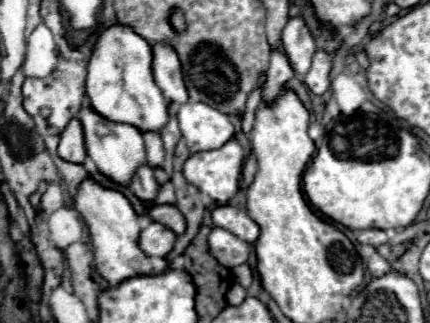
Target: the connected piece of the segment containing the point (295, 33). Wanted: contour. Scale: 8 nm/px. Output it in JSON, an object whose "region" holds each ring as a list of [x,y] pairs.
{"region":[[[294,17],[282,31],[282,47],[296,73],[306,75],[316,53],[316,41],[302,17]]]}

